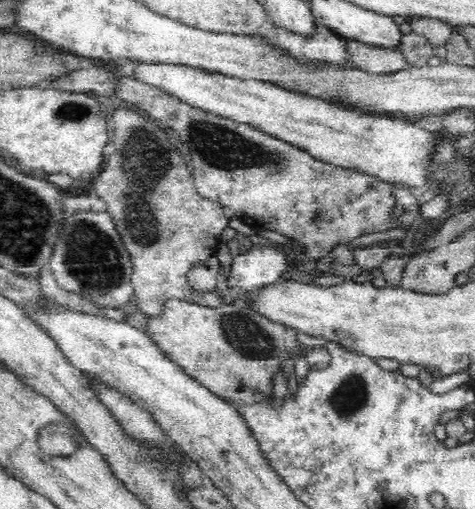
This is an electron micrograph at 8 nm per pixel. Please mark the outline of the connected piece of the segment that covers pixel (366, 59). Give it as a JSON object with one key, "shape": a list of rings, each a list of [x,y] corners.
{"shape":[[[347,40],[350,61],[359,70],[375,74],[396,73],[407,68],[404,54],[398,48],[375,46],[356,40]]]}

